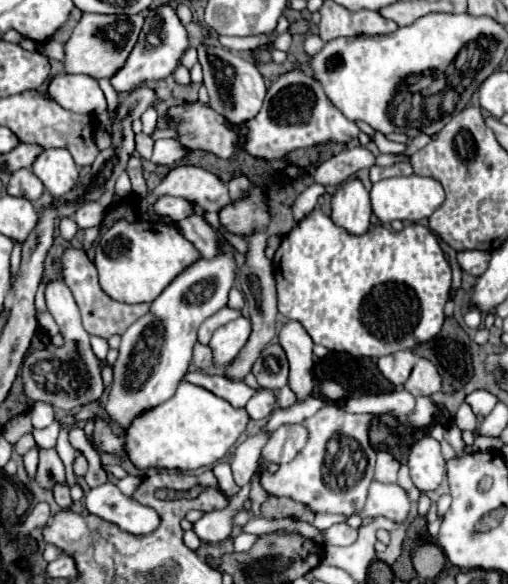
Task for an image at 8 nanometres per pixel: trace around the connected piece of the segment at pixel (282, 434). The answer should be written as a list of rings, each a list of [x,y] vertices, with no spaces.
[[[301,423],[283,425],[271,435],[269,443],[263,449],[263,457],[269,463],[277,463],[277,465],[289,463],[305,447],[307,439],[309,439],[309,431],[305,425],[301,425]]]

